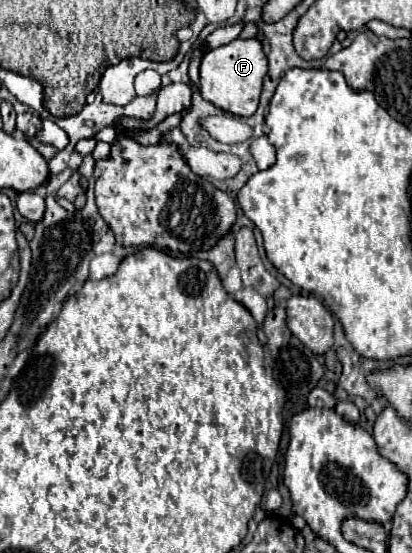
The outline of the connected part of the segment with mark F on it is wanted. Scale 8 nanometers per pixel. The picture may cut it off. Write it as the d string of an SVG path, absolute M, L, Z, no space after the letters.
M234 39L222 47L210 49L200 65L200 93L214 107L238 115L250 117L258 109L262 81L268 71L268 59L258 39Z

